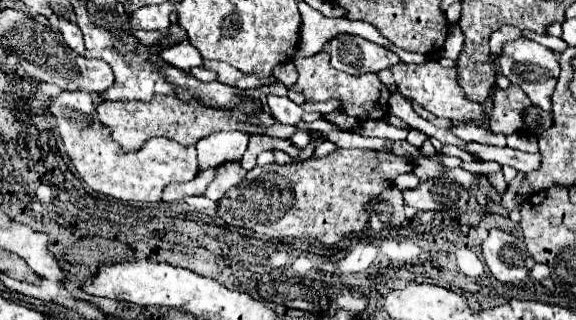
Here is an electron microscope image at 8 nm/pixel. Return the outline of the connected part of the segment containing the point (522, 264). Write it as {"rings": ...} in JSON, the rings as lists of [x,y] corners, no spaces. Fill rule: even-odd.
{"rings":[[[501,229],[489,231],[489,237],[483,241],[483,255],[495,279],[513,285],[521,283],[535,265],[525,243],[517,235]]]}

